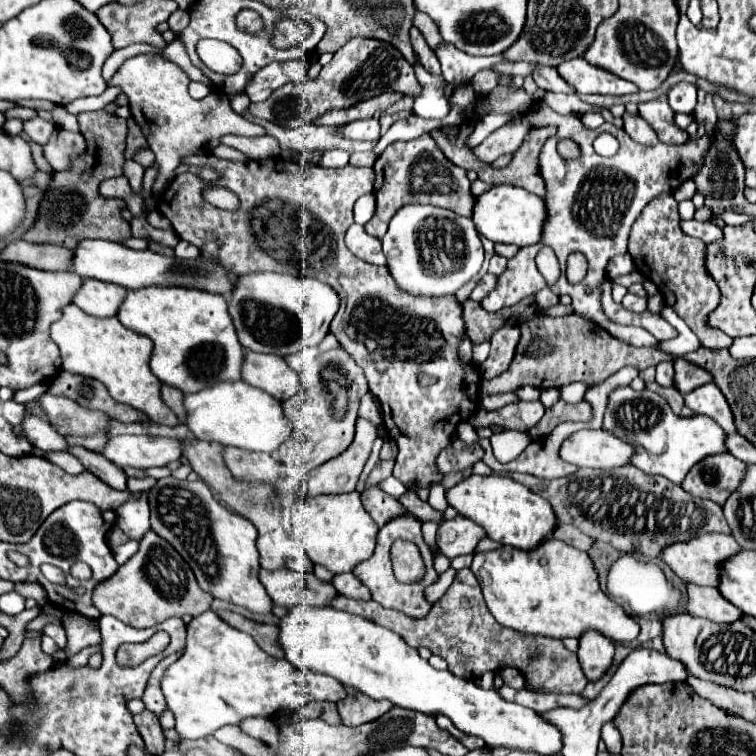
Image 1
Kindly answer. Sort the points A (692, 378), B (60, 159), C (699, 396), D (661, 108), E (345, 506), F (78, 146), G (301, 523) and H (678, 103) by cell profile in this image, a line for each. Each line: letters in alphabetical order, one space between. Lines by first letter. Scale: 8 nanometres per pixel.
A
B F
C
D
E G
H

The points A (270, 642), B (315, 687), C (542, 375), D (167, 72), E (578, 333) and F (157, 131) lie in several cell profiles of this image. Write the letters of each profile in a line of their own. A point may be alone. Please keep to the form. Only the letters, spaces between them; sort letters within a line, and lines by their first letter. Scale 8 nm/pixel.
A
B
C E
D F

